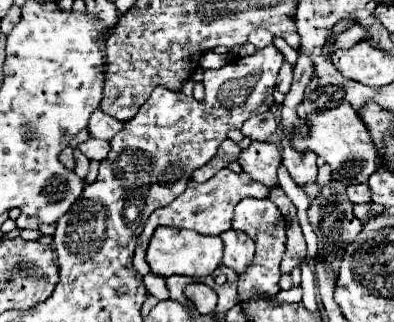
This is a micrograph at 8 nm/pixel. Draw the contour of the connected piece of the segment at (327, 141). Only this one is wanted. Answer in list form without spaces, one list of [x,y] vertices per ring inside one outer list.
[[[347,102],[339,104],[333,110],[311,114],[307,118],[307,128],[309,128],[307,134],[295,132],[295,136],[291,140],[291,146],[297,152],[315,152],[325,162],[329,162],[331,168],[333,168],[333,178],[335,180],[343,182],[345,186],[363,184],[363,182],[369,180],[371,172],[375,172],[375,168],[377,168],[375,144],[371,142],[365,124],[361,122],[357,112]]]

